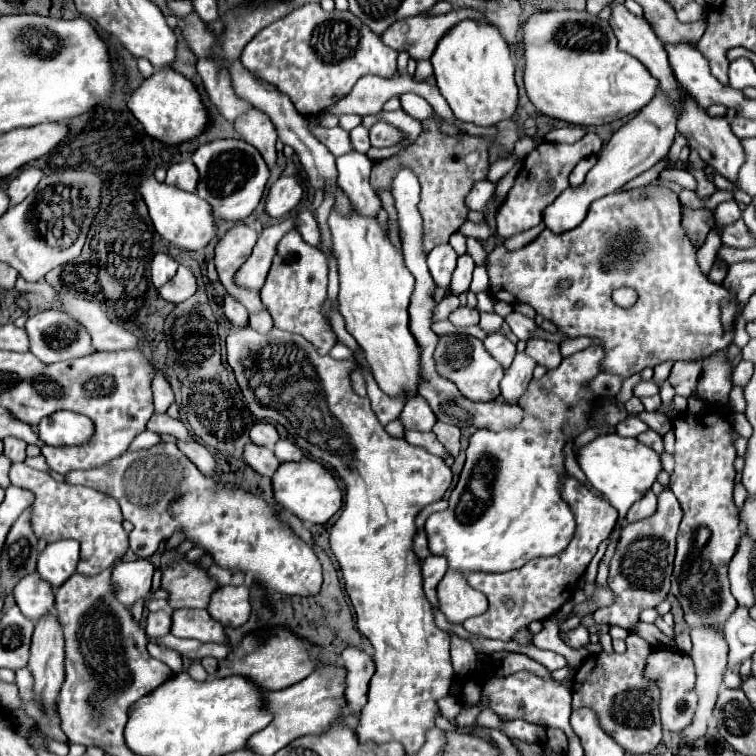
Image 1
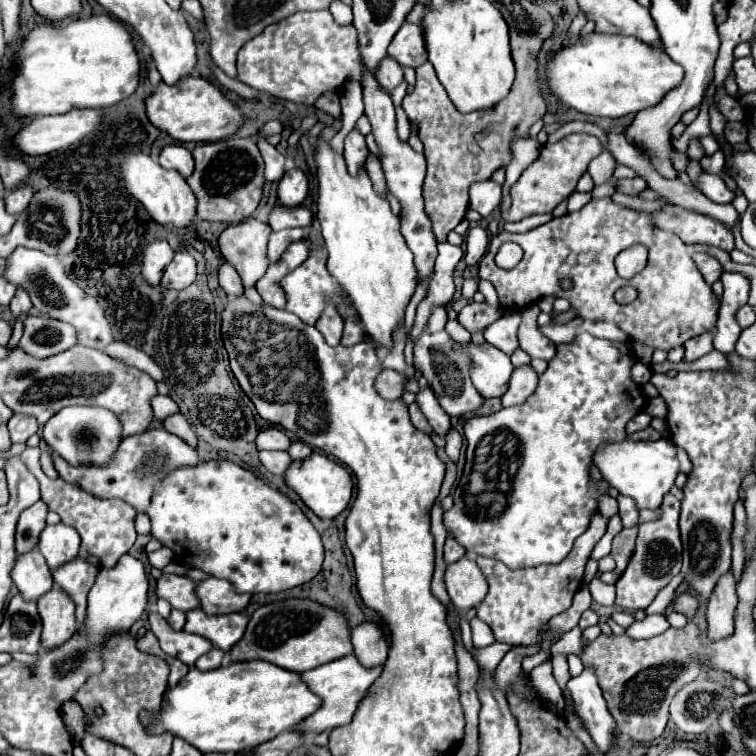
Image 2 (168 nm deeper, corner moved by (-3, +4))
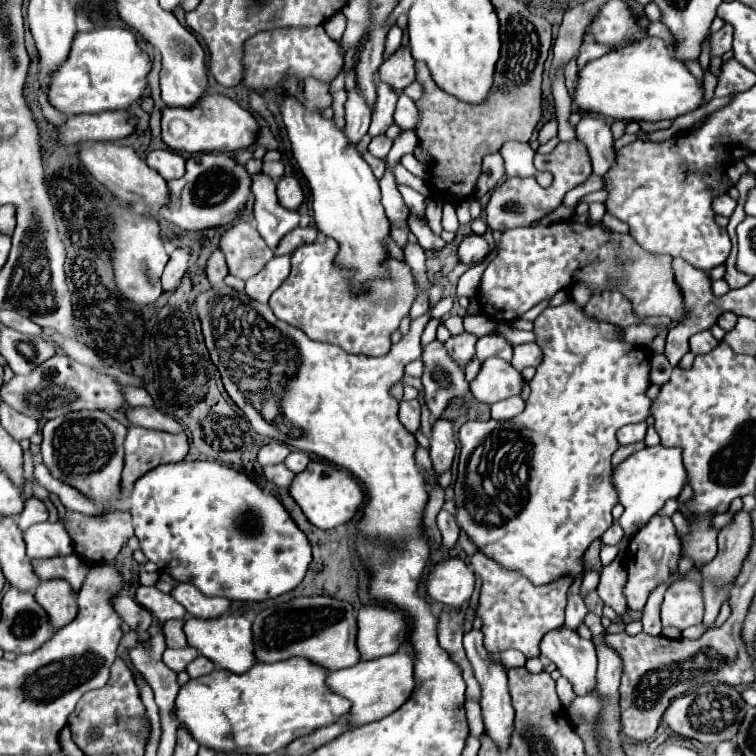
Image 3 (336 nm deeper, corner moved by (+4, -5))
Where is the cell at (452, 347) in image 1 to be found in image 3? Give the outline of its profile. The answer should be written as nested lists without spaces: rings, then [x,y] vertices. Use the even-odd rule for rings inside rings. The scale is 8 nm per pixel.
[[[488,358],[482,364],[478,376],[470,382],[470,390],[480,402],[494,404],[498,400],[520,394],[522,384],[522,374],[510,362],[502,362],[500,358]]]

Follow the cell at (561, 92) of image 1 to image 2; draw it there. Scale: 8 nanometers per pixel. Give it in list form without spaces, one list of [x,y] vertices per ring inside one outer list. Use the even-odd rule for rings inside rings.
[[[577,33],[545,63],[549,91],[567,107],[595,117],[623,117],[657,105],[683,79],[683,67],[635,37]]]

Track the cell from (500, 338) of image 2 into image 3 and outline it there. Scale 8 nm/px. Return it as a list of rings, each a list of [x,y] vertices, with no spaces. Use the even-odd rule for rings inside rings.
[[[488,334],[478,338],[476,342],[476,358],[484,362],[486,358],[502,358],[502,360],[512,360],[512,346],[500,336],[500,334]]]

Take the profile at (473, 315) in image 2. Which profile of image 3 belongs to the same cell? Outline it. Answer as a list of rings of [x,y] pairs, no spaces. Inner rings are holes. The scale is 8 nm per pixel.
[[[460,334],[460,336],[454,336],[454,338],[448,338],[444,342],[448,354],[454,358],[454,362],[458,362],[462,368],[474,358],[474,344],[476,344],[476,336],[474,334]]]

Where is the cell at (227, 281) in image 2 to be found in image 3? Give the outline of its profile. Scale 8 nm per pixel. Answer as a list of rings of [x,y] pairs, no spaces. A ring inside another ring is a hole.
[[[216,248],[212,252],[212,256],[208,258],[208,280],[214,288],[222,286],[224,284],[224,276],[228,274],[228,268],[226,268],[226,262],[224,262],[224,254],[220,248]]]

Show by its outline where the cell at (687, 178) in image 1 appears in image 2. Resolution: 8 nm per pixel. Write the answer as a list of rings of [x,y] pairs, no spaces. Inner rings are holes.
[[[701,173],[697,179],[697,187],[705,197],[709,197],[715,203],[731,203],[731,199],[735,197],[735,193],[729,189],[729,185],[717,175]]]

